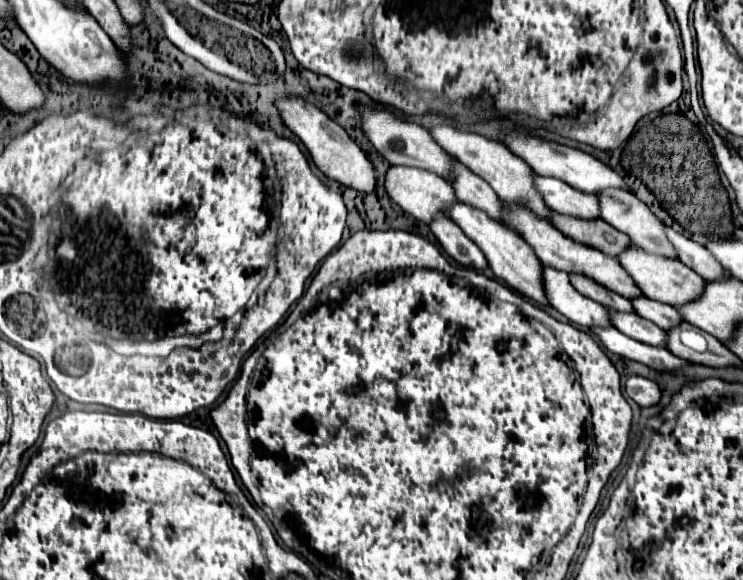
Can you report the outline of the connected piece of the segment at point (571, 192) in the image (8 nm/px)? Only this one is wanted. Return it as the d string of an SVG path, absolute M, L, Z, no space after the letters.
M533 174L533 184L551 210L579 218L599 218L599 206L593 194L585 194L563 180L539 174Z

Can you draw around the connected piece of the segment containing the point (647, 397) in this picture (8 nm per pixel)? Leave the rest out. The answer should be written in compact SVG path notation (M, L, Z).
M629 376L625 382L625 392L629 398L633 398L639 406L653 406L661 398L659 386L643 376Z

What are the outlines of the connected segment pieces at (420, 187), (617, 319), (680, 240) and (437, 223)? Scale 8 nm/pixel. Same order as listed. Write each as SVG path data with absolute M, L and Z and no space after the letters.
M389 166L385 176L385 190L397 206L421 222L429 222L437 212L443 212L443 206L447 202L455 202L453 188L445 178L413 166Z
M607 308L607 314L609 314L611 324L617 330L621 330L623 334L627 334L629 338L635 338L635 340L651 344L651 346L663 346L665 334L653 322L649 322L645 318L639 318L637 314L619 312L619 310L611 310L611 308Z
M665 224L665 230L667 230L667 240L675 246L675 252L677 252L677 258L689 266L691 270L695 270L699 276L703 278L725 278L725 270L719 266L719 262L707 252L705 246L693 242L691 238L679 234L677 230L673 230L671 226Z
M437 214L435 220L429 222L431 232L435 234L435 238L441 242L443 250L461 266L471 266L475 270L485 270L487 268L487 260L483 256L483 252L475 246L475 242L471 242L463 230L459 230L459 226L455 226L455 222L443 214Z

